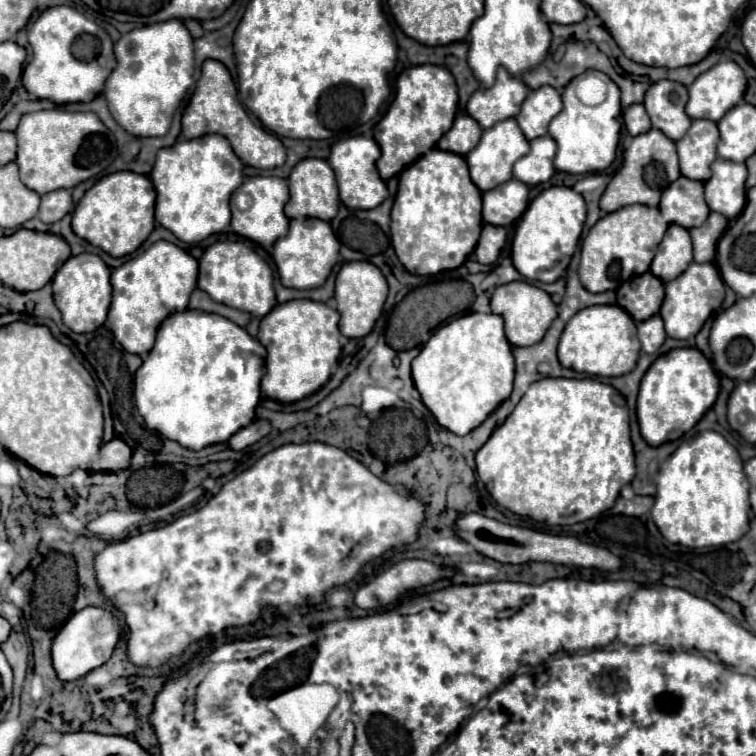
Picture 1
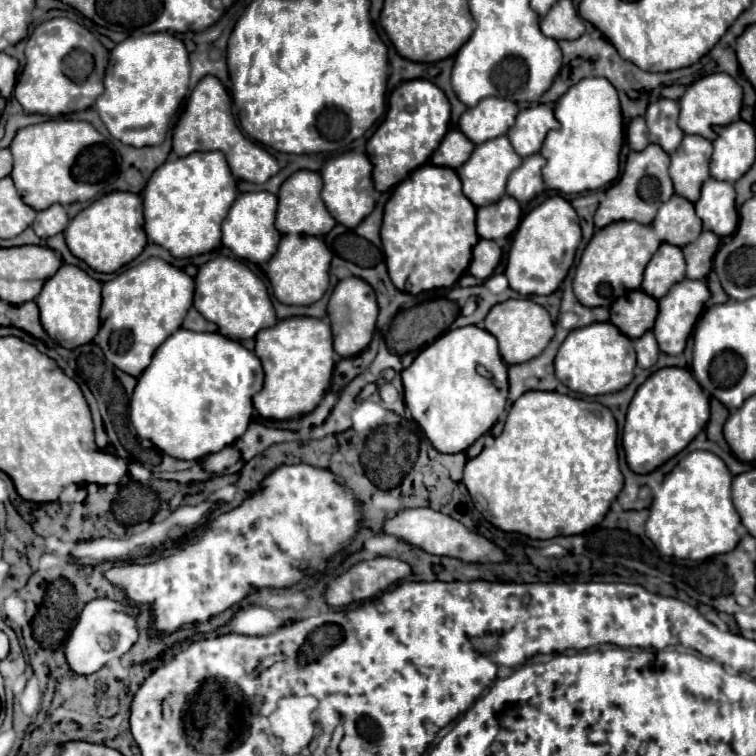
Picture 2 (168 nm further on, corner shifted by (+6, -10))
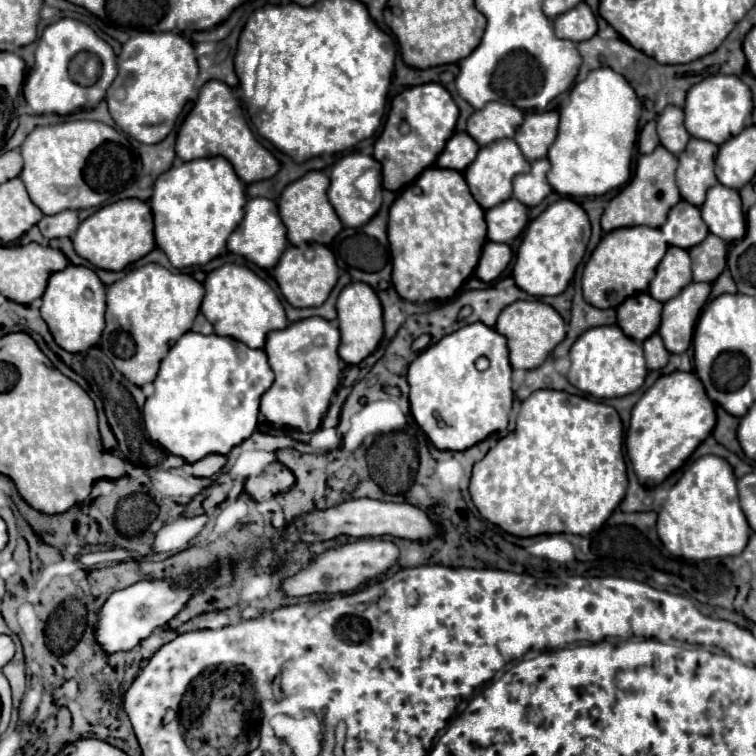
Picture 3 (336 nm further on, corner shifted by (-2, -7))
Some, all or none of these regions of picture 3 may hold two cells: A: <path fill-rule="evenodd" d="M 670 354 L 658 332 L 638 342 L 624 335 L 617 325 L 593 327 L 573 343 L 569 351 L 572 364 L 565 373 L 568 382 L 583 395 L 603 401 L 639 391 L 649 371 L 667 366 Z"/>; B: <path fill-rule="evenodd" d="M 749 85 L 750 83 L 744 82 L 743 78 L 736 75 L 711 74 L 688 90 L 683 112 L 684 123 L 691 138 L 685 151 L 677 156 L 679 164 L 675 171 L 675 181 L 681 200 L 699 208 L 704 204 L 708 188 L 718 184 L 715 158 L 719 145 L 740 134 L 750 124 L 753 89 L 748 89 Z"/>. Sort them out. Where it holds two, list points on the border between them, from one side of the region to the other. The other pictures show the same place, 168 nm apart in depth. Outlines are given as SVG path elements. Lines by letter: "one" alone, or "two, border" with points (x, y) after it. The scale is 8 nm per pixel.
A: two, border (642, 342), (644, 362), (649, 370)
B: two, border (691, 137), (706, 139), (718, 146)

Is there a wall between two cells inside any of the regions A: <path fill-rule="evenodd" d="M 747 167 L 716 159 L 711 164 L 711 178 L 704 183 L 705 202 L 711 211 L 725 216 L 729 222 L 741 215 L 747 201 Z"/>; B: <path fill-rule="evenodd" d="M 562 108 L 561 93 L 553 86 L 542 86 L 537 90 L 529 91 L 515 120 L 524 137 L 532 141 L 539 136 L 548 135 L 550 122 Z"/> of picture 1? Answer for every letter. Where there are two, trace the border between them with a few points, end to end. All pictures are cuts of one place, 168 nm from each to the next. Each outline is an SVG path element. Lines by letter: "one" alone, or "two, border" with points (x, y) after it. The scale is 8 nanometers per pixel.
A: one
B: one

